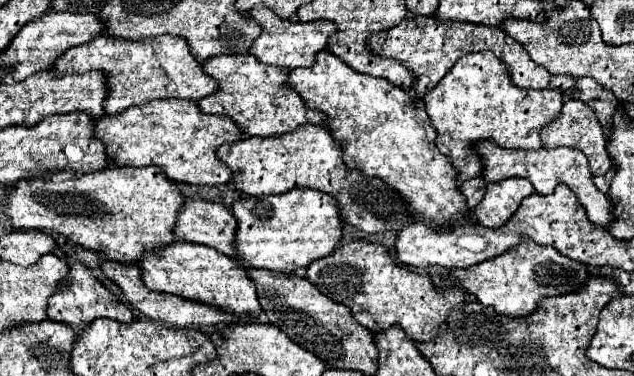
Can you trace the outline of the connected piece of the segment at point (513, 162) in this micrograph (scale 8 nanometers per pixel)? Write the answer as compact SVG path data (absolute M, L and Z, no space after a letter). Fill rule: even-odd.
M483 140L477 144L477 154L483 156L483 164L485 164L483 178L487 182L499 182L505 178L519 176L519 178L527 178L533 184L535 192L539 192L539 194L551 194L557 184L567 184L577 194L579 202L585 206L587 218L595 226L609 228L609 224L615 220L615 214L613 214L615 202L607 194L597 190L597 186L593 184L593 174L587 164L587 156L575 148L555 148L555 150L547 150L547 148L521 150L521 148L517 148L517 150L509 150L509 148L501 148L493 140Z

